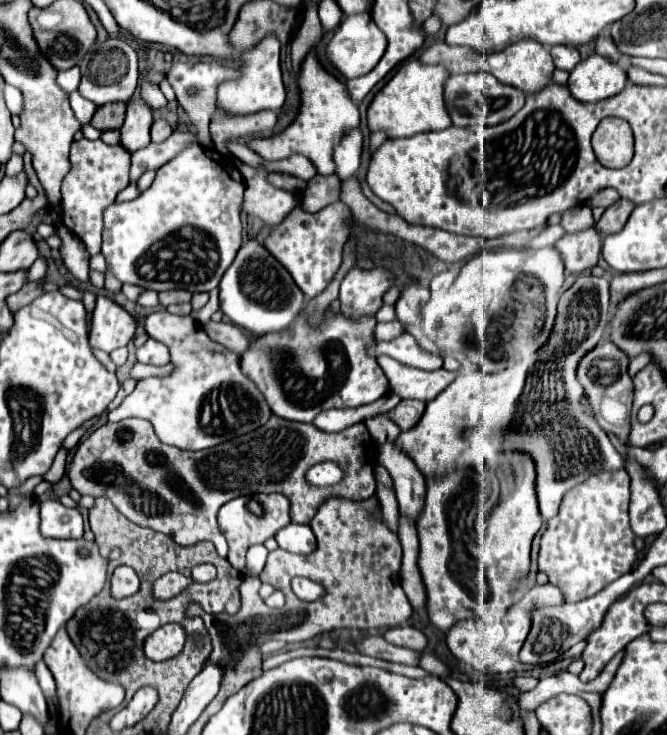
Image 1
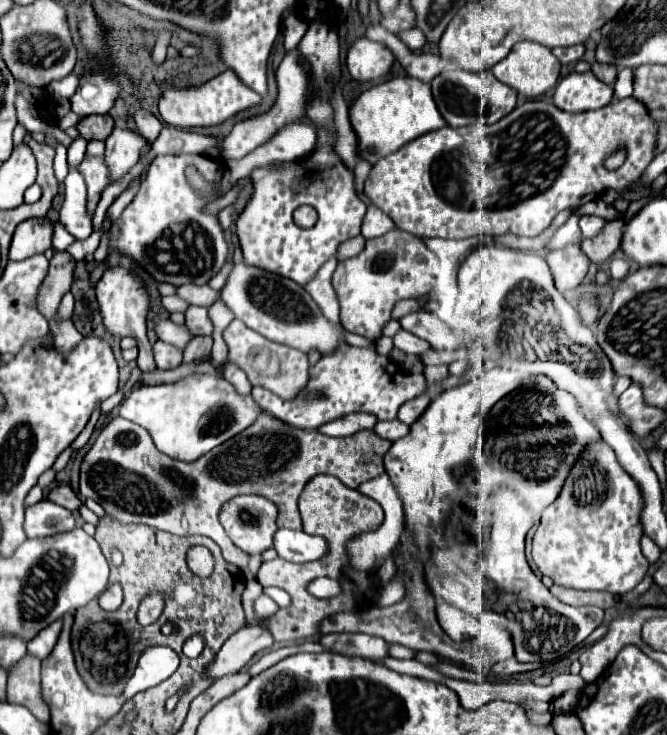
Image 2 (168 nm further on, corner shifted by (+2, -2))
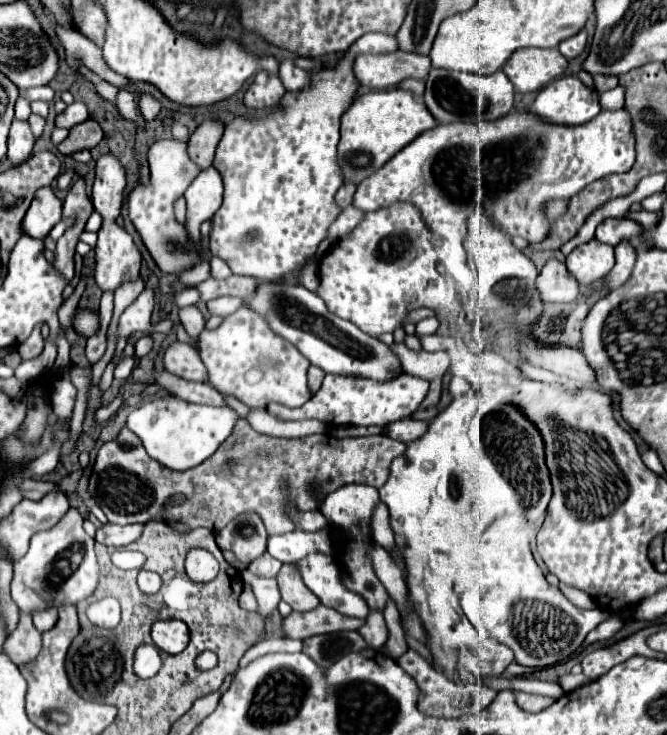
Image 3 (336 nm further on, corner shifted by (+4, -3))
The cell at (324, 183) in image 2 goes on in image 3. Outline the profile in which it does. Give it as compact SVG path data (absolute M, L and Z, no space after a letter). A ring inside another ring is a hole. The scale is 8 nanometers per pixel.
M367 33L349 47L347 55L337 63L337 67L327 67L319 73L311 73L311 85L305 91L285 93L281 111L275 111L257 121L235 117L225 127L213 161L213 167L223 177L225 193L221 209L211 219L211 253L221 257L235 275L253 277L257 281L279 281L283 277L289 279L317 253L319 243L327 239L331 223L341 213L341 207L335 201L335 193L343 185L341 167L337 163L337 143L339 119L351 105L353 95L359 87L351 69L353 59L359 53L389 53L397 49L399 43L395 35Z

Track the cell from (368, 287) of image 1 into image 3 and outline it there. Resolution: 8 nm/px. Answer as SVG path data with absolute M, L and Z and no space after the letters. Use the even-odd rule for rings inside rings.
M397 203L389 209L367 213L349 235L339 239L335 249L325 253L325 257L319 261L321 285L317 295L321 295L331 313L355 323L367 335L379 337L383 333L393 333L411 309L437 309L441 305L445 299L445 279L437 271L437 261L437 241L431 233L427 237L427 227L419 211L409 203Z

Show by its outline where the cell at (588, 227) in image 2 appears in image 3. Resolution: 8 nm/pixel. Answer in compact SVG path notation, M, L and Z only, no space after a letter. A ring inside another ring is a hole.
M605 219L597 231L595 231L595 239L601 243L609 243L609 245L617 245L623 239L633 239L643 231L641 225L629 221L629 219Z

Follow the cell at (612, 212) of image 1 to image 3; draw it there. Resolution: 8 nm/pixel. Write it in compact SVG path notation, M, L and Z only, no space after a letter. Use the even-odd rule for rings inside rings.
M591 239L575 247L567 255L569 273L573 273L577 281L585 285L593 285L595 281L601 281L603 277L607 277L613 265L615 265L613 247L605 243L597 243L597 239Z

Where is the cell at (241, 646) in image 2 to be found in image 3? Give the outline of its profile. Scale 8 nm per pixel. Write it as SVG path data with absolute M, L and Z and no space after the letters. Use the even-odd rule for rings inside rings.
M249 569L241 572L241 577L245 583L251 585L255 599L257 599L257 615L265 621L271 617L271 613L277 609L281 595L279 595L279 587L275 579L261 579L257 575L253 575Z

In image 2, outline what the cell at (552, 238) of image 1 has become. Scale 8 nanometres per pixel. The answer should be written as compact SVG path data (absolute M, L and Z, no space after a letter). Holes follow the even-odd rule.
M573 214L573 216L557 230L557 234L549 240L547 248L549 248L549 250L559 250L559 248L565 248L565 246L569 246L569 244L581 242L579 218L581 218L581 214Z

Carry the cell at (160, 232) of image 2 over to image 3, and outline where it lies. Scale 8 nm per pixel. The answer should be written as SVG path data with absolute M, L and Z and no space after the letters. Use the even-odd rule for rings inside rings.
M167 139L167 141L155 141L149 147L147 153L149 169L151 169L151 181L149 185L137 185L127 201L129 207L129 219L135 225L137 233L141 235L143 245L151 253L153 261L163 273L181 273L185 269L193 269L197 263L201 263L201 243L191 239L185 225L175 219L173 205L179 197L183 197L189 183L201 173L201 167L193 163L187 155L187 143Z

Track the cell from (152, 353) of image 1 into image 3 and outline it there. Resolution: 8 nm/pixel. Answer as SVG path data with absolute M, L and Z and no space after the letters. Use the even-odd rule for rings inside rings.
M181 341L171 343L163 355L163 365L169 373L179 375L189 381L207 379L207 369L205 369L199 353L189 343L181 343Z

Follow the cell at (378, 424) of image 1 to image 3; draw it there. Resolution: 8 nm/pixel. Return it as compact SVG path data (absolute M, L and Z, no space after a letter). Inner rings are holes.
M401 419L397 423L391 423L387 427L383 427L383 433L389 435L391 439L397 439L397 441L415 441L419 439L423 433L425 433L425 427L427 423L425 421L415 421L415 419Z

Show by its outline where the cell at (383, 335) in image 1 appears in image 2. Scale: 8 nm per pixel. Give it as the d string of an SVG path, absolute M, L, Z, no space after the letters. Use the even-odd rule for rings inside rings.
M401 330L393 338L393 342L395 342L395 348L399 348L403 352L409 352L409 354L425 354L431 348L431 346L427 346L425 340L421 340L419 336L415 336L411 332L405 332L405 330Z

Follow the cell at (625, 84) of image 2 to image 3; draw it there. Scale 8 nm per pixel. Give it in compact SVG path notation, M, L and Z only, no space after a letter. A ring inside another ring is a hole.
M617 85L615 89L611 91L605 91L599 99L601 103L601 109L609 109L609 111L615 111L615 109L621 109L623 103L625 103L625 89L621 85Z

